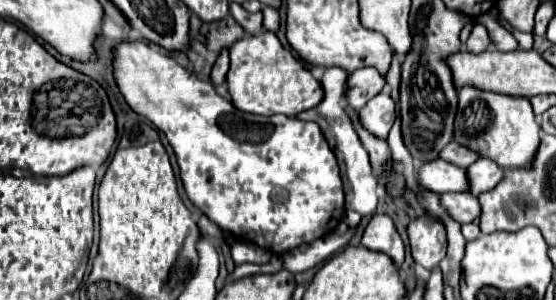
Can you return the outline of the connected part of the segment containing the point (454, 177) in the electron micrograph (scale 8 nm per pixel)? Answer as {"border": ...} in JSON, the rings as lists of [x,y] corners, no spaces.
{"border":[[[443,159],[427,161],[417,169],[417,185],[421,189],[431,189],[431,193],[465,191],[467,177],[465,169],[459,169]]]}

